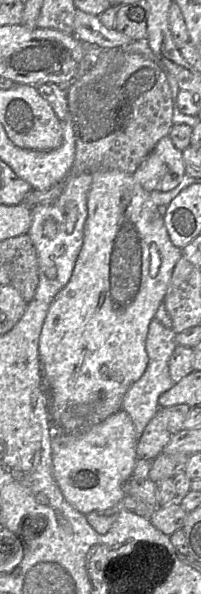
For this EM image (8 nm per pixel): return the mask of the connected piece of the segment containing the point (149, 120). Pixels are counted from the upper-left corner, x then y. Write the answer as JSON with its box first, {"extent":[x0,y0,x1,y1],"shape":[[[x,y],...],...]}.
{"extent":[20,47,173,208],"shape":[[[120,47],[104,49],[97,62],[67,85],[65,90],[75,137],[74,161],[68,174],[49,189],[31,189],[25,195],[20,204],[28,208],[55,202],[69,181],[84,173],[118,170],[133,174],[158,141],[168,136],[173,126],[173,99],[164,69],[158,61],[150,60],[140,54],[125,52]]]}

